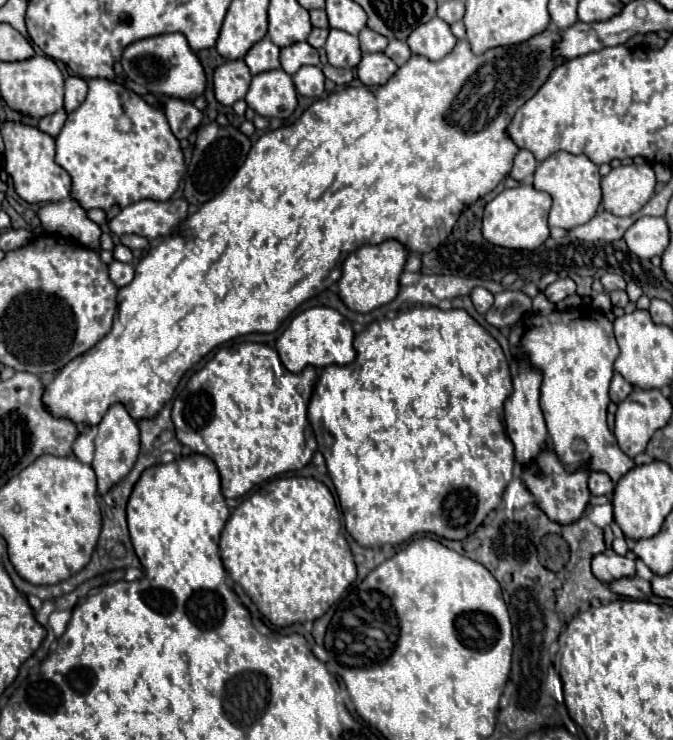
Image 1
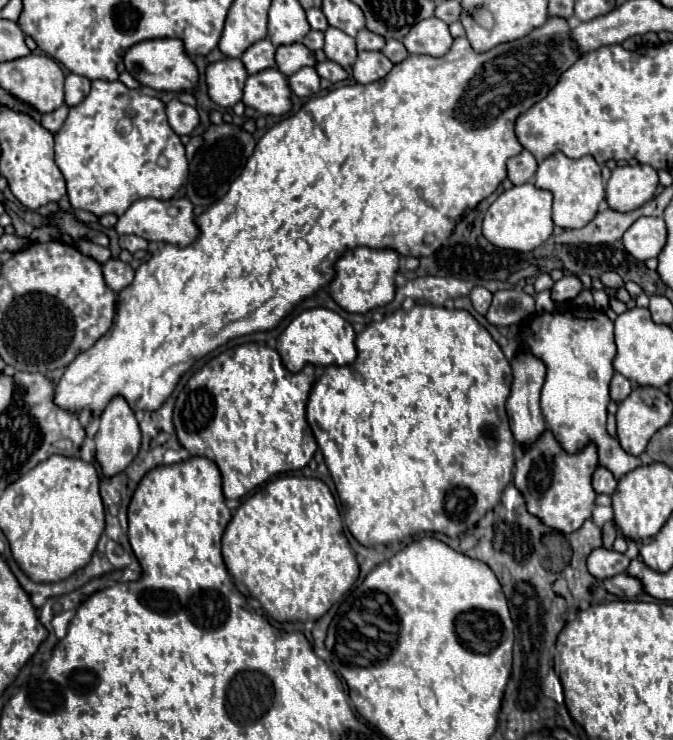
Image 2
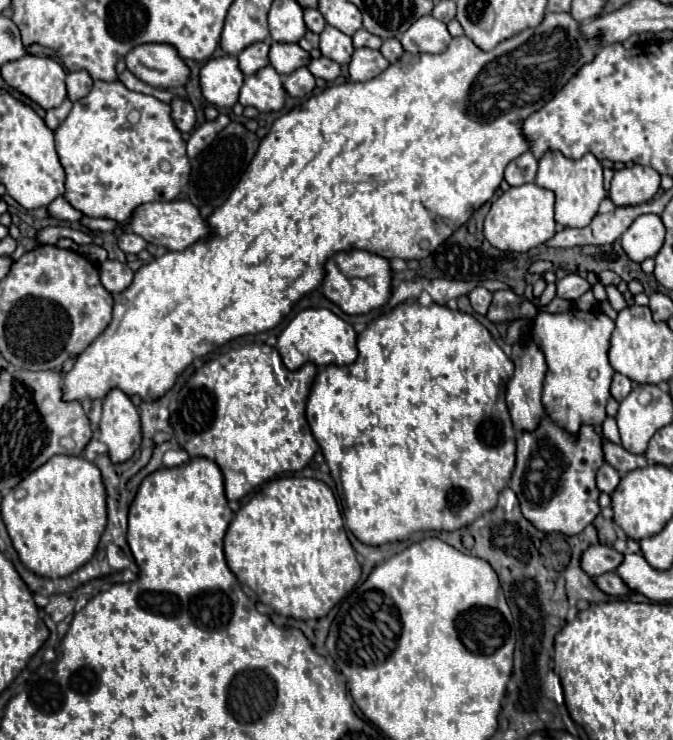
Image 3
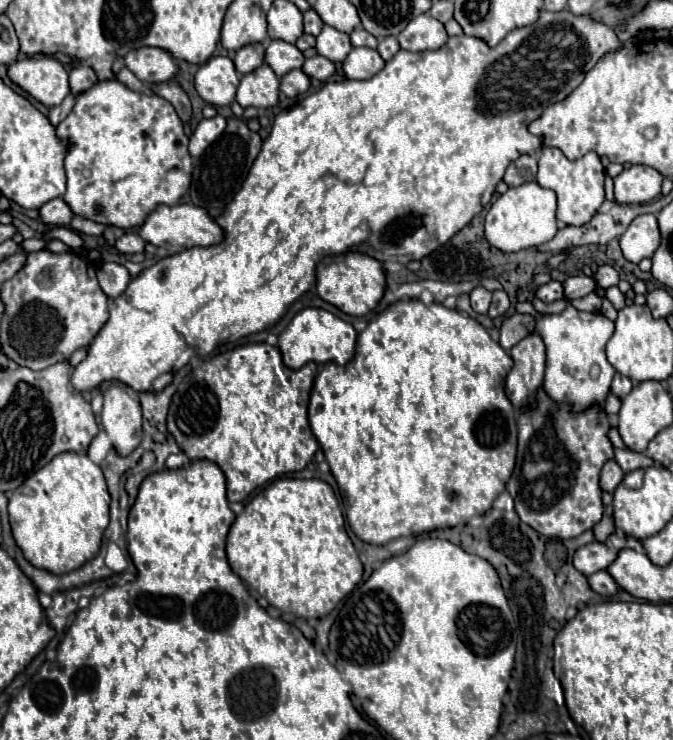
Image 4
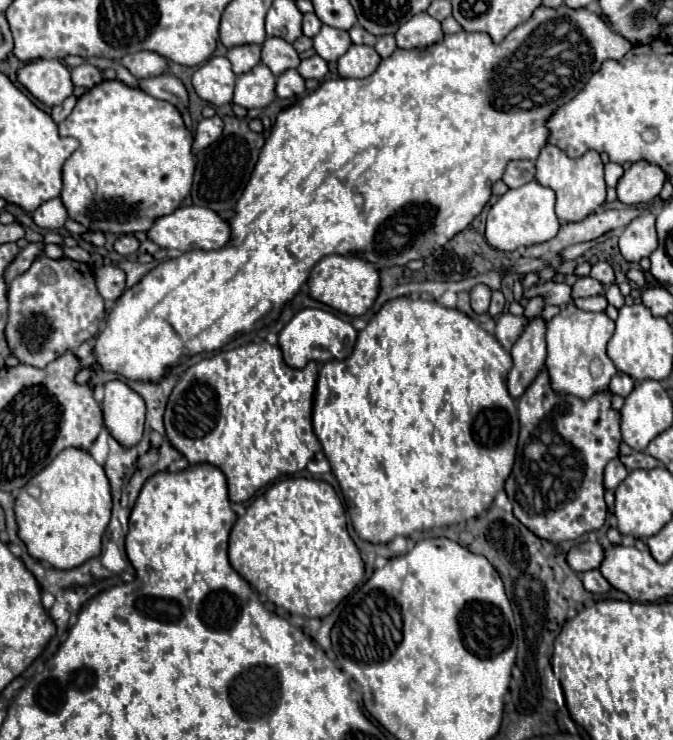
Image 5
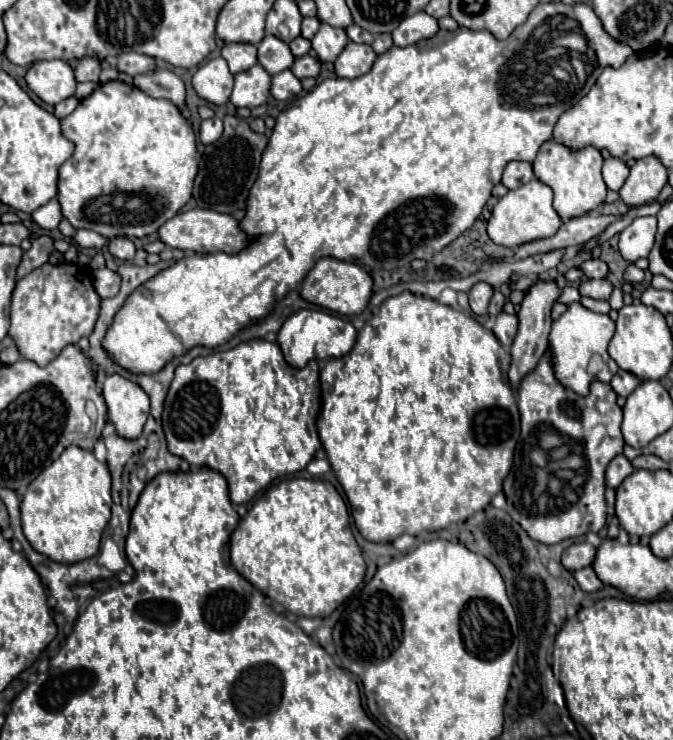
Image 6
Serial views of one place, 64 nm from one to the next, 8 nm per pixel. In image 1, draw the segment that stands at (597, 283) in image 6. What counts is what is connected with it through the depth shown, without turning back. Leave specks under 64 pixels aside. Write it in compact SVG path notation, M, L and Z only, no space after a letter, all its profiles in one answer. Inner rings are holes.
M560 278L560 280L556 280L554 284L550 284L550 286L544 290L544 294L546 294L546 298L548 298L550 302L556 304L556 302L560 302L560 300L576 294L576 282L574 282L572 278Z

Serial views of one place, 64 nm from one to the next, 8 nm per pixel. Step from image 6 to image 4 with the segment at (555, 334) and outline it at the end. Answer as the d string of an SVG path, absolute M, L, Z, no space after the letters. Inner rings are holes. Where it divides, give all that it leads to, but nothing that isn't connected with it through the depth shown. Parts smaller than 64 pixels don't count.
M570 302L560 314L540 316L536 322L536 332L546 344L546 376L544 390L556 402L570 402L574 410L586 410L592 404L604 404L614 366L606 360L606 342L614 334L614 322L602 312L580 312ZM598 366L598 370L596 370Z

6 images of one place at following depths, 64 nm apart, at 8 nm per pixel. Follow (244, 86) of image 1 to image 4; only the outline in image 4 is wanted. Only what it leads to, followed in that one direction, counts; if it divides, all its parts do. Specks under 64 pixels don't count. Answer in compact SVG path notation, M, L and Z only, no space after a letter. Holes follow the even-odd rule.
M212 56L206 64L202 64L194 76L196 92L214 106L228 106L234 102L236 88L240 84L240 76L228 56Z

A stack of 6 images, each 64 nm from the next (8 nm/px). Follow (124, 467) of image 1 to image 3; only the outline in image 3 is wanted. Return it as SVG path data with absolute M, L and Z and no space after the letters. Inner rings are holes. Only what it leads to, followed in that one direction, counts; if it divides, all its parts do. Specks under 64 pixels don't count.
M112 388L104 398L98 438L108 446L112 462L124 462L140 448L142 432L138 408L130 396L118 388Z

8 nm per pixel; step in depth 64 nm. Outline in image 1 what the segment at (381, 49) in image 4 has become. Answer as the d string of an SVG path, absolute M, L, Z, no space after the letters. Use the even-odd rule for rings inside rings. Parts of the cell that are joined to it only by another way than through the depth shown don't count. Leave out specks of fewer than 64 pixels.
M390 40L388 46L386 46L386 50L384 50L384 54L390 60L394 60L398 66L402 66L410 58L412 52L410 52L410 48L408 48L406 42L402 42L402 40Z

